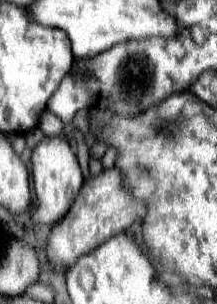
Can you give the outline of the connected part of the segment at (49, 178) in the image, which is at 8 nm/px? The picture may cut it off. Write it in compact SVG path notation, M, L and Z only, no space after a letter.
M45 137L31 155L31 171L33 171L33 187L37 197L37 209L33 213L35 225L51 227L57 223L71 207L73 199L81 189L81 169L77 157L71 157L71 147L63 137Z

